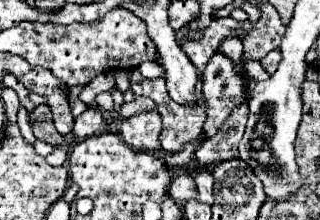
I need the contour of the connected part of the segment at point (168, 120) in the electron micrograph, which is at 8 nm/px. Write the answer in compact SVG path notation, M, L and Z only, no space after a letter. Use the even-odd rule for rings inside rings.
M138 69L130 71L130 73L128 73L128 79L130 79L130 91L132 91L134 95L148 95L148 97L152 97L152 99L156 101L156 109L158 109L158 113L160 113L160 117L162 117L160 145L162 145L164 151L168 151L168 153L178 153L178 151L184 149L186 143L190 143L190 141L194 141L194 139L200 137L202 125L204 125L204 119L206 119L206 105L204 105L202 89L200 89L200 87L202 87L202 79L200 79L198 85L196 85L196 89L198 89L196 95L200 97L200 103L194 103L194 105L178 105L178 103L174 103L174 101L170 99L168 91L166 91L164 79L146 79L146 77L140 75Z

